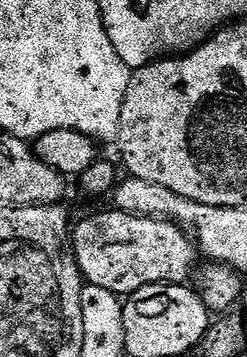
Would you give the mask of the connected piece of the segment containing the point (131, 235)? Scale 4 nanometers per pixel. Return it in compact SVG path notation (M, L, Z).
M110 211L87 216L74 225L73 251L86 283L126 298L147 284L182 284L190 281L190 276L192 279L197 268L197 245L178 224L153 216Z

